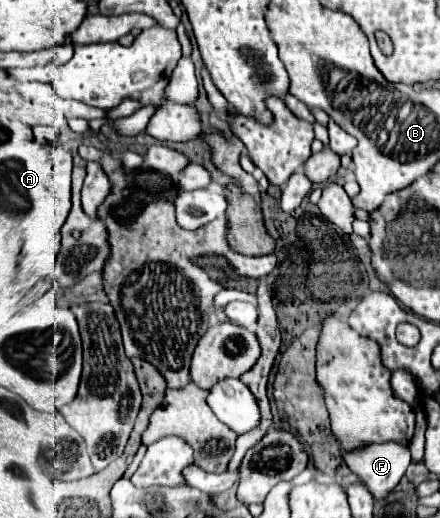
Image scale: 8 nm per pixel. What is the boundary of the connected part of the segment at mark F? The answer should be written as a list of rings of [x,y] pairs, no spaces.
[[[398,443],[368,445],[354,453],[344,451],[346,465],[368,485],[376,501],[386,499],[390,491],[400,483],[410,465],[410,451]]]

